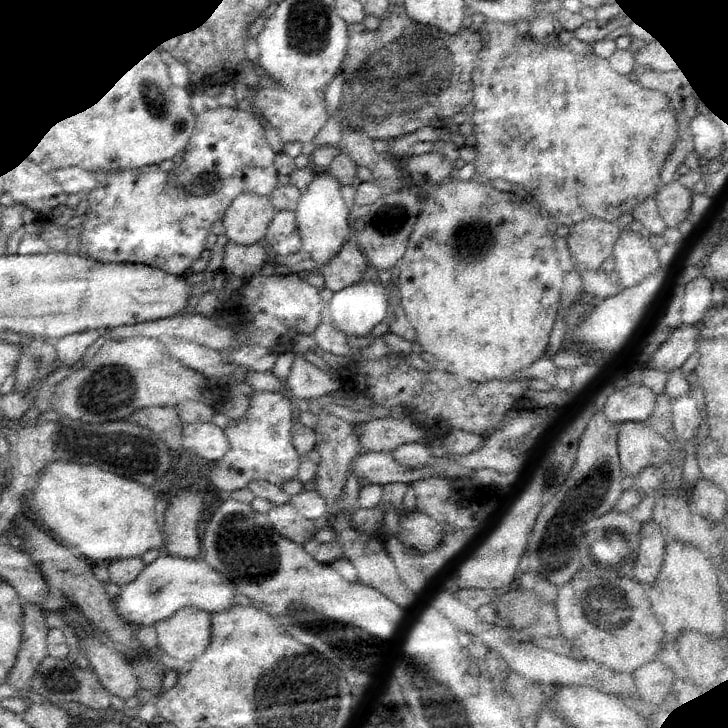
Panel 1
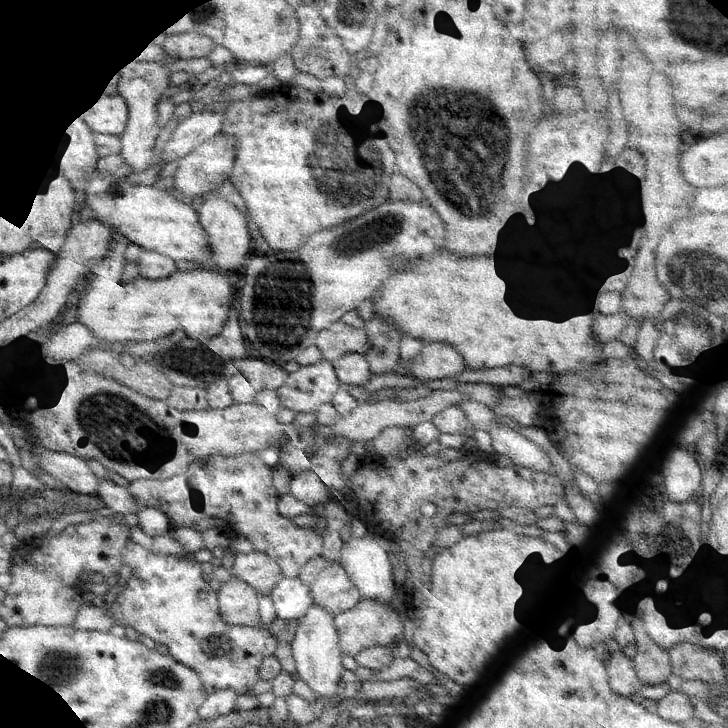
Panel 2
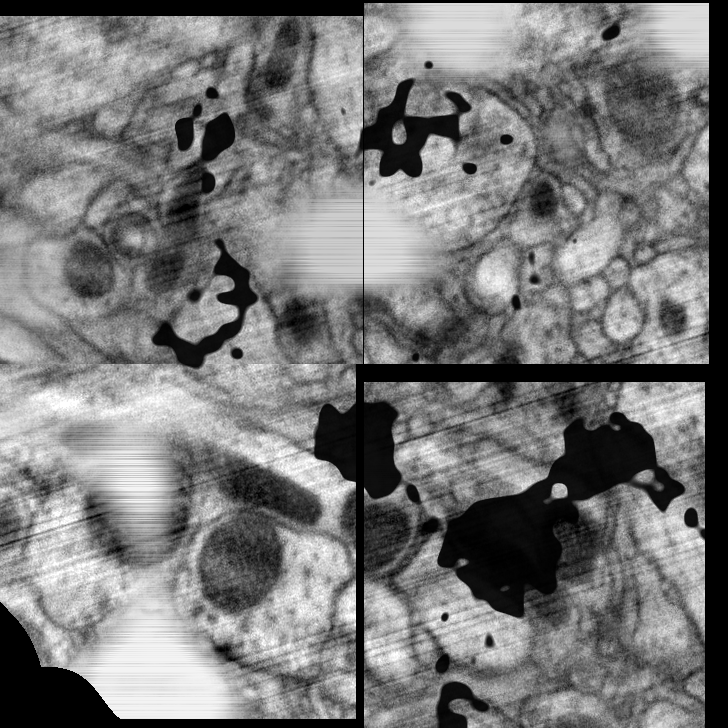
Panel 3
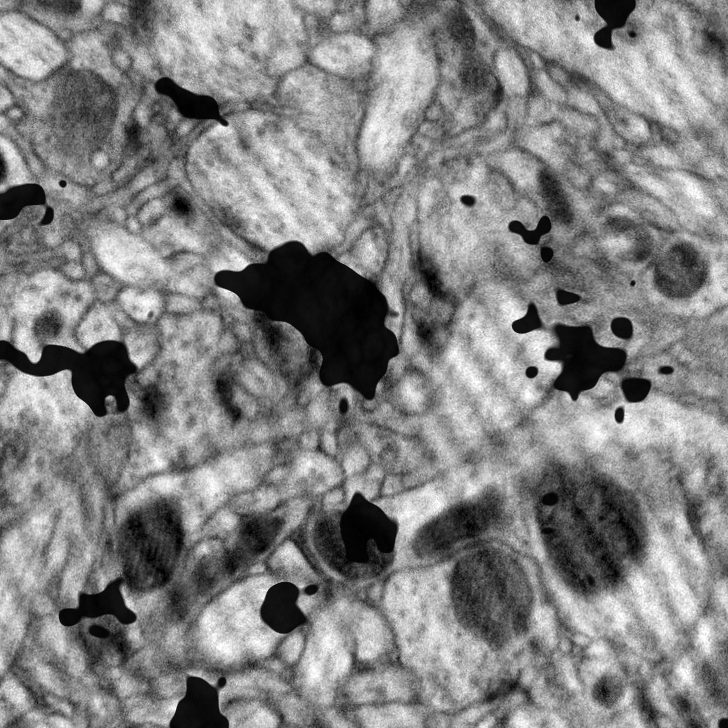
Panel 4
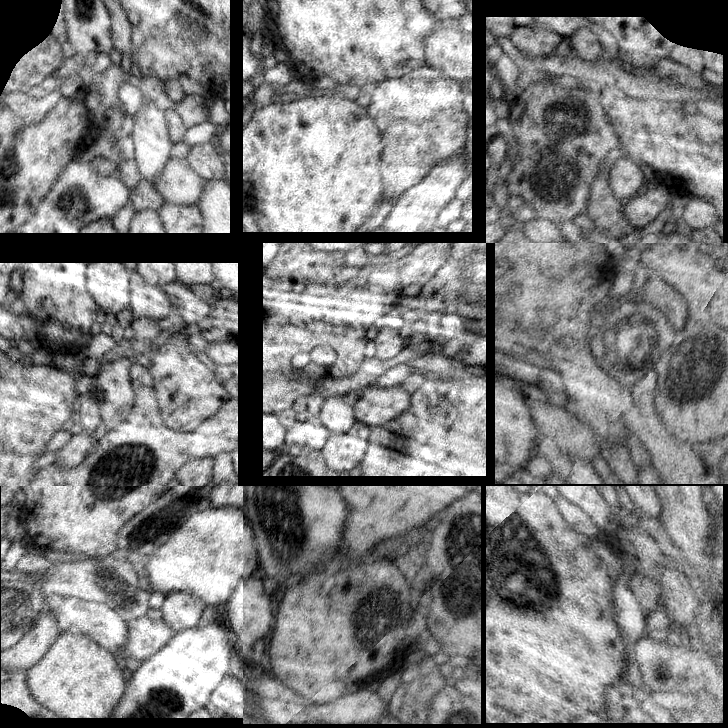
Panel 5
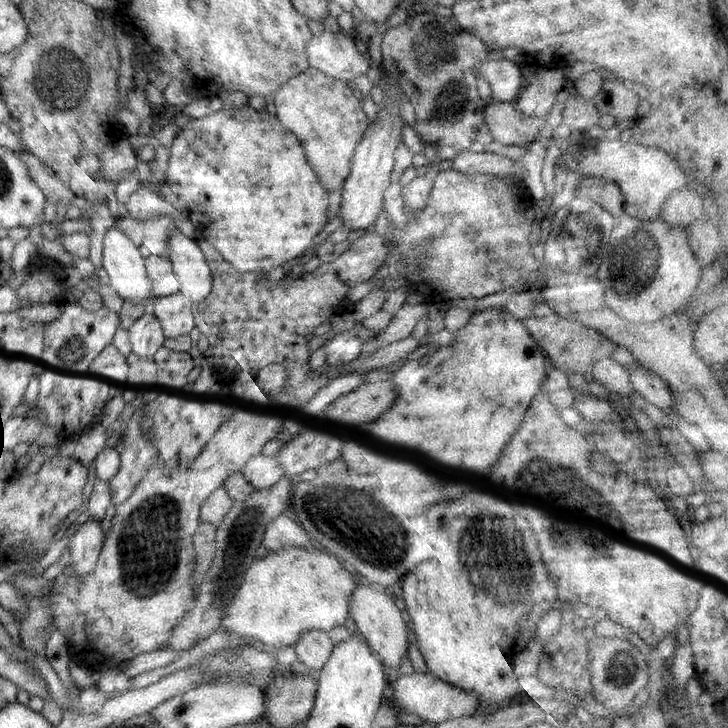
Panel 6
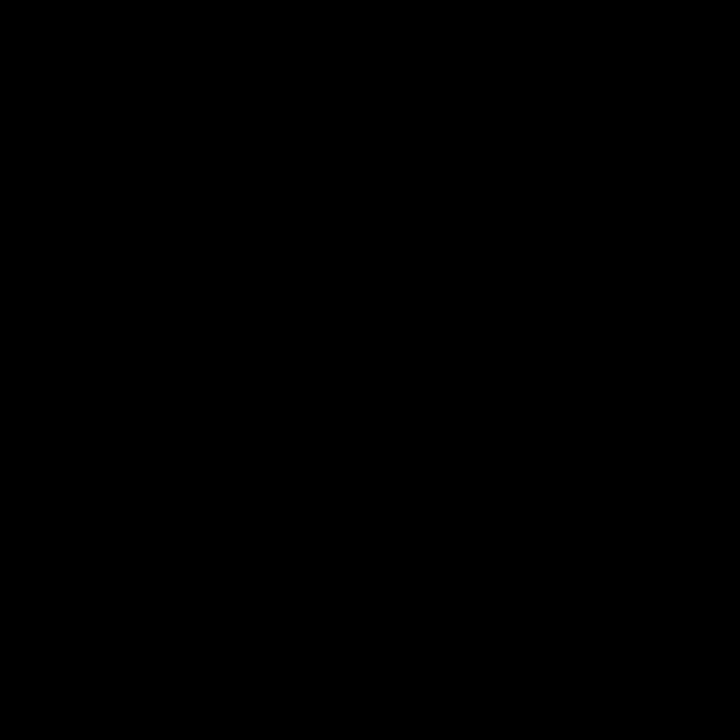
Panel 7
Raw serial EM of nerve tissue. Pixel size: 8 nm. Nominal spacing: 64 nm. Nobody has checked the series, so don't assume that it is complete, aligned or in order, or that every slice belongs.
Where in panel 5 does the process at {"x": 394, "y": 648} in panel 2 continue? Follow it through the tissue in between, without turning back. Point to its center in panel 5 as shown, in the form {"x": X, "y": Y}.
{"x": 178, "y": 183}

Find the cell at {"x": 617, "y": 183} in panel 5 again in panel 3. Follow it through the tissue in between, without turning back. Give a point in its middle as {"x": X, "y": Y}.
{"x": 239, "y": 61}

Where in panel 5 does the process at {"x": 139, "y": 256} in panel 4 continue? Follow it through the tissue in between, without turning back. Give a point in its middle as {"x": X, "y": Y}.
{"x": 151, "y": 138}

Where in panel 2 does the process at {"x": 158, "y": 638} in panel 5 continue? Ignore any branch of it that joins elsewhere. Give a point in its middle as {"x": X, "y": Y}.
{"x": 86, "y": 242}

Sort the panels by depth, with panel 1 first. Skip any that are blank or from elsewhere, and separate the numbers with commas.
1, 3, 4, 2, 6, 5

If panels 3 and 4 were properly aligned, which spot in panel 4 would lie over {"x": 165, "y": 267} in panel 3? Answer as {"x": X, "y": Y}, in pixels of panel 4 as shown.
{"x": 588, "y": 270}

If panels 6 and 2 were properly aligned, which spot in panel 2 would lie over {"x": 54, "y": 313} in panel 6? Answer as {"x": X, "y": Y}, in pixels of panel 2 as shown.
{"x": 230, "y": 688}

